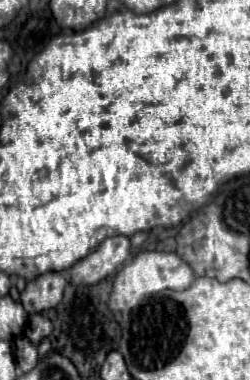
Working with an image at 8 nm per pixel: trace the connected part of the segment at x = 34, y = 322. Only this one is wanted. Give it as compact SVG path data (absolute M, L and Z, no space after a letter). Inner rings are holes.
M31 315L29 317L29 325L25 329L25 335L31 339L33 345L39 345L41 339L45 339L45 337L51 335L51 331L53 331L53 325L51 325L51 321L47 317L43 317L43 315Z

